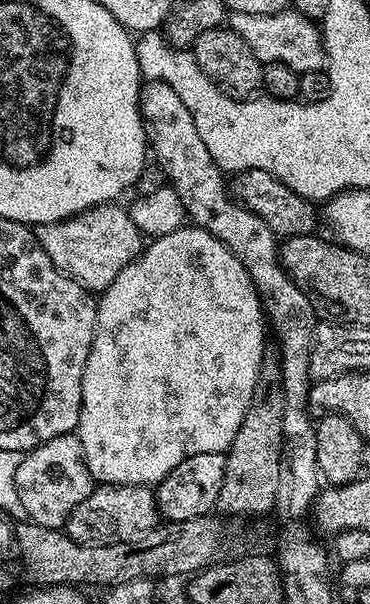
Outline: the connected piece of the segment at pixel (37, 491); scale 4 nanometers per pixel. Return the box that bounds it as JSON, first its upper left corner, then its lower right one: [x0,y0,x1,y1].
[16,432,94,529]

